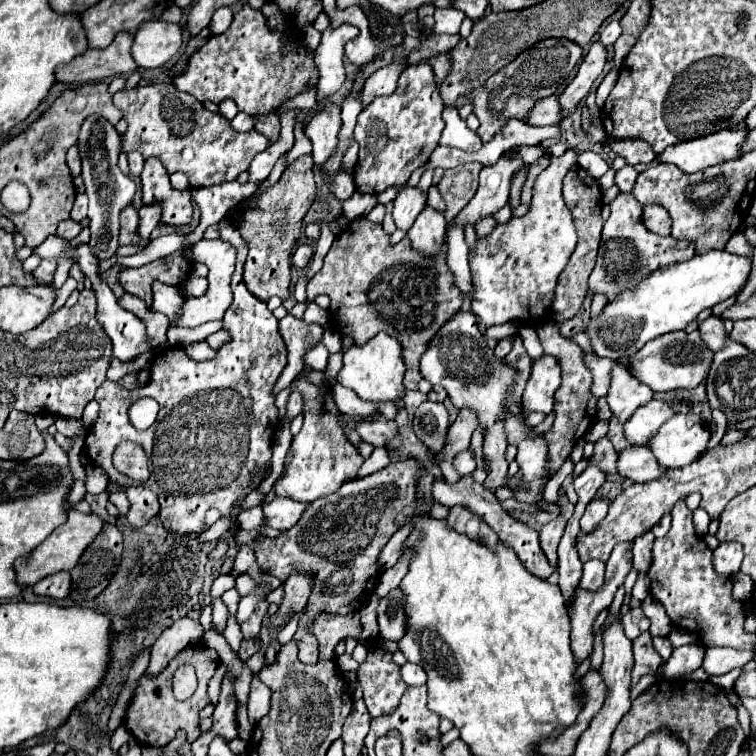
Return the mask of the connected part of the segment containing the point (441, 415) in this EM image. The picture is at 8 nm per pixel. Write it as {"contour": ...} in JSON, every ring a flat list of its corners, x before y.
{"contour":[[425,401,417,407,413,419,413,431,417,433,419,441,423,441,433,453,433,457,445,447,447,431,449,431,449,411,443,403]]}

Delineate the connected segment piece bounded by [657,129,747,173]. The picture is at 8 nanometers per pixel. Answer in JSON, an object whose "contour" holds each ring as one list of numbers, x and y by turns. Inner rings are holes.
{"contour":[[723,129,721,133,699,137,697,141,683,141,681,145,671,145,663,153,659,153,657,161,673,163,683,173,697,173,741,155,745,133,747,129]]}

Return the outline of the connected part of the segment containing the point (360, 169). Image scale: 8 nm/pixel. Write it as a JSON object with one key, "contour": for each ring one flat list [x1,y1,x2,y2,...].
{"contour":[[429,63,409,65,399,81,395,93,377,97,365,107,357,119,355,141,359,143,359,161,355,165,355,189,359,193,379,195,389,187,405,185,411,173,425,165,431,151,437,147,443,131,443,101]]}

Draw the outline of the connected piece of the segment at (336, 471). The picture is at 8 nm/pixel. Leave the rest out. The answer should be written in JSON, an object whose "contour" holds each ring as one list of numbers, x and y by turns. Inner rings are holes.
{"contour":[[299,379,295,381,293,389,303,393,305,397,305,405,303,405,305,421,299,435,293,437,291,461,285,465,283,477,275,483,273,493,279,497,301,501,301,503,311,503,319,497,335,493,347,477,357,473,357,469,363,465,363,457,347,441,347,435,341,427,343,415,339,413,333,401,333,393,329,385,317,387,317,385,311,385,307,379]]}

